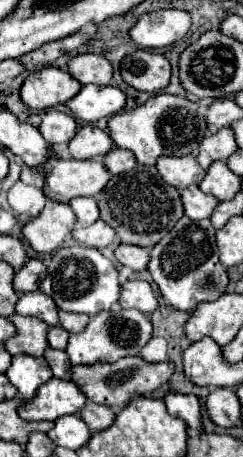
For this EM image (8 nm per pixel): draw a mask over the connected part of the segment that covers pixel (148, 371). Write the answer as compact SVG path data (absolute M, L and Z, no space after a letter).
M124 357L116 363L94 363L94 365L74 365L72 367L72 381L84 391L84 395L98 403L108 405L114 409L122 409L132 401L132 397L144 397L162 385L170 383L170 377L174 373L172 361L160 361L160 363L148 363L142 357Z

